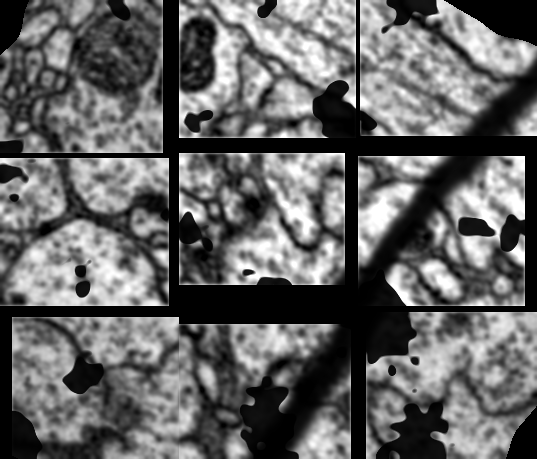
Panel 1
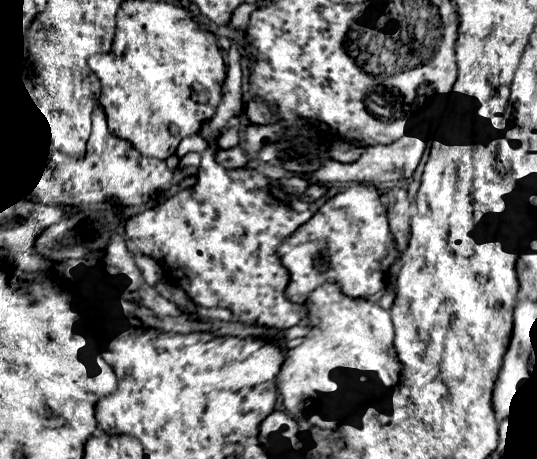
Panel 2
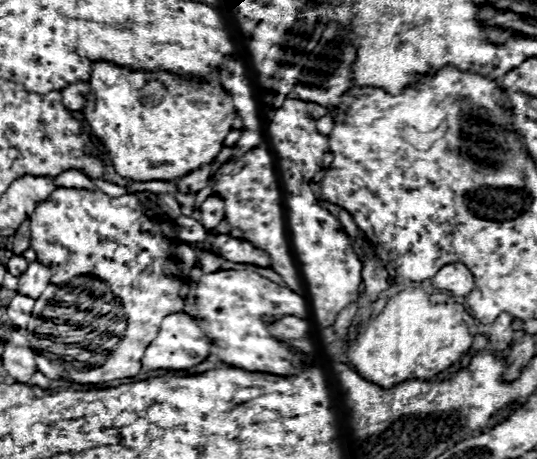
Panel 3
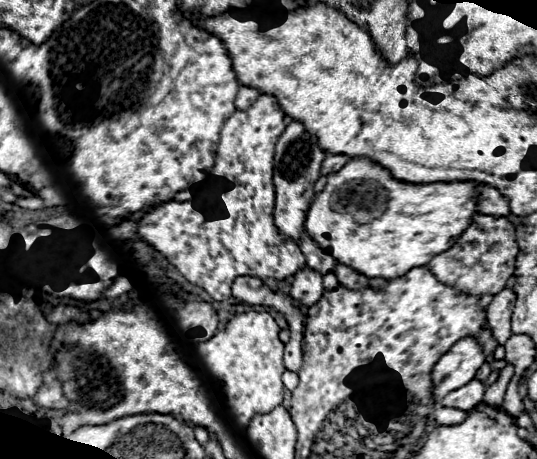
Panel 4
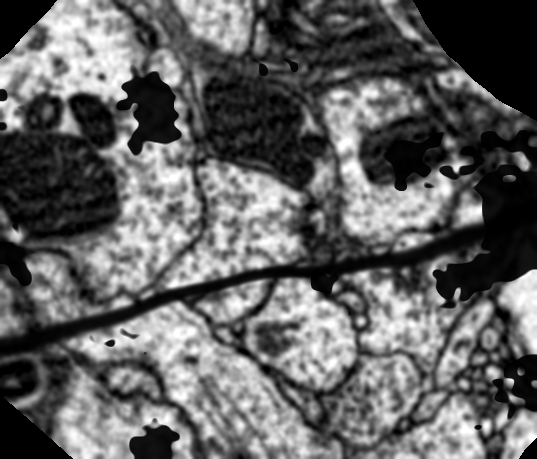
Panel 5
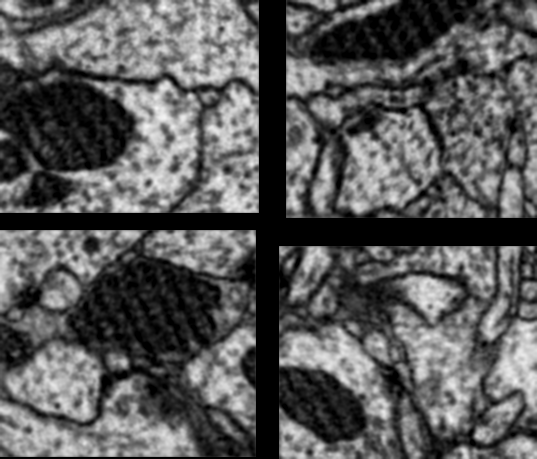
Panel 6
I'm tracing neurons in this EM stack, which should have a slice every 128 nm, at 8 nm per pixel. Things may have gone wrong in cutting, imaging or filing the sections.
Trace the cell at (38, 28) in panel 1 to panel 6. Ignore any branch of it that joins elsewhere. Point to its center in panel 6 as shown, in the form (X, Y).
(497, 420)

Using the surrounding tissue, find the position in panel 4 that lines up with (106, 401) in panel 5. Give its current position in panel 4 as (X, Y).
(386, 21)

